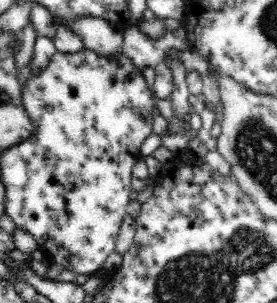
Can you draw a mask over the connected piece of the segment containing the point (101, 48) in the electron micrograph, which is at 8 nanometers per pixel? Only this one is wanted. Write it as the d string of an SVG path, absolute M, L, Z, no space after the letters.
M84 17L78 22L64 23L57 20L57 24L72 27L74 33L82 38L85 48L108 59L122 55L123 31L112 27L108 21L98 17Z

